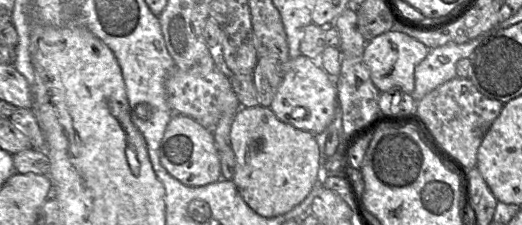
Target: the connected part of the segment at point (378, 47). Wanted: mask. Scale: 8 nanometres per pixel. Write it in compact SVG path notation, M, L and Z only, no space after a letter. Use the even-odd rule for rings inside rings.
M398 30L385 32L365 45L363 62L370 72L376 88L382 92L403 92L412 94L415 87L415 67L427 56L429 48L420 41Z

